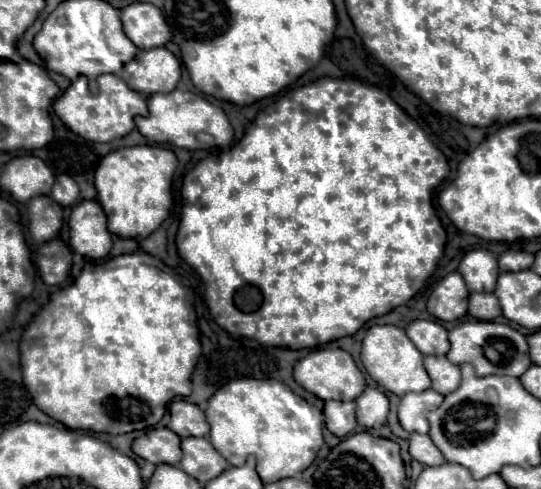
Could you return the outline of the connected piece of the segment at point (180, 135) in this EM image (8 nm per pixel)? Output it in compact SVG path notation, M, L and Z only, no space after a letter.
M172 90L168 94L152 94L148 98L148 116L136 116L138 132L154 144L172 144L186 150L222 148L232 142L232 126L222 108L210 104L200 94L188 90Z

